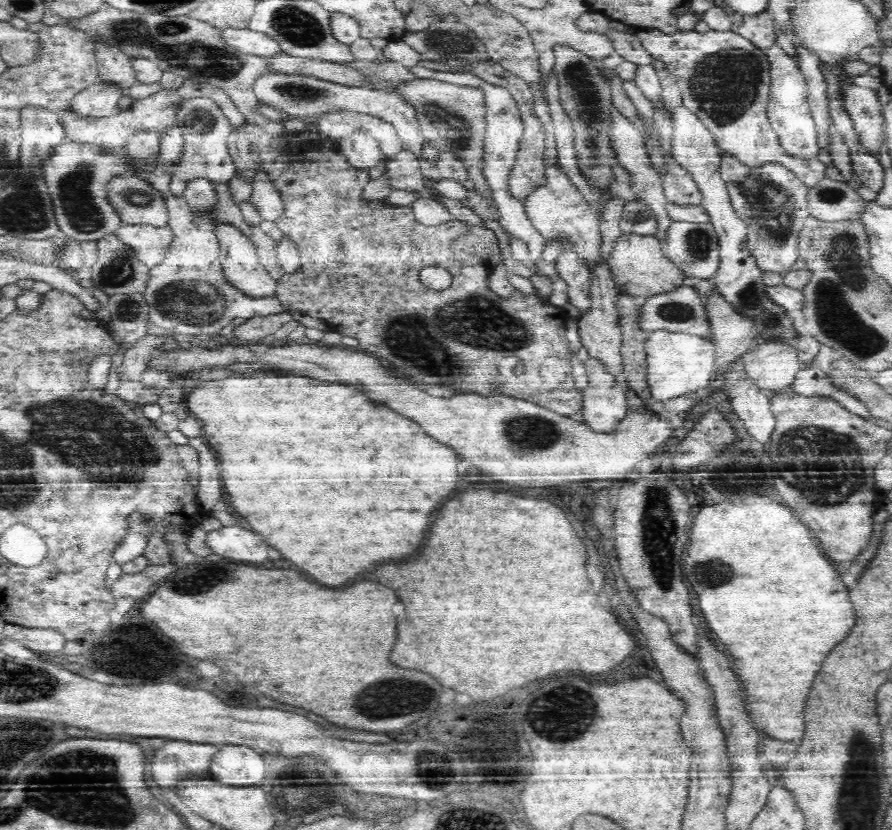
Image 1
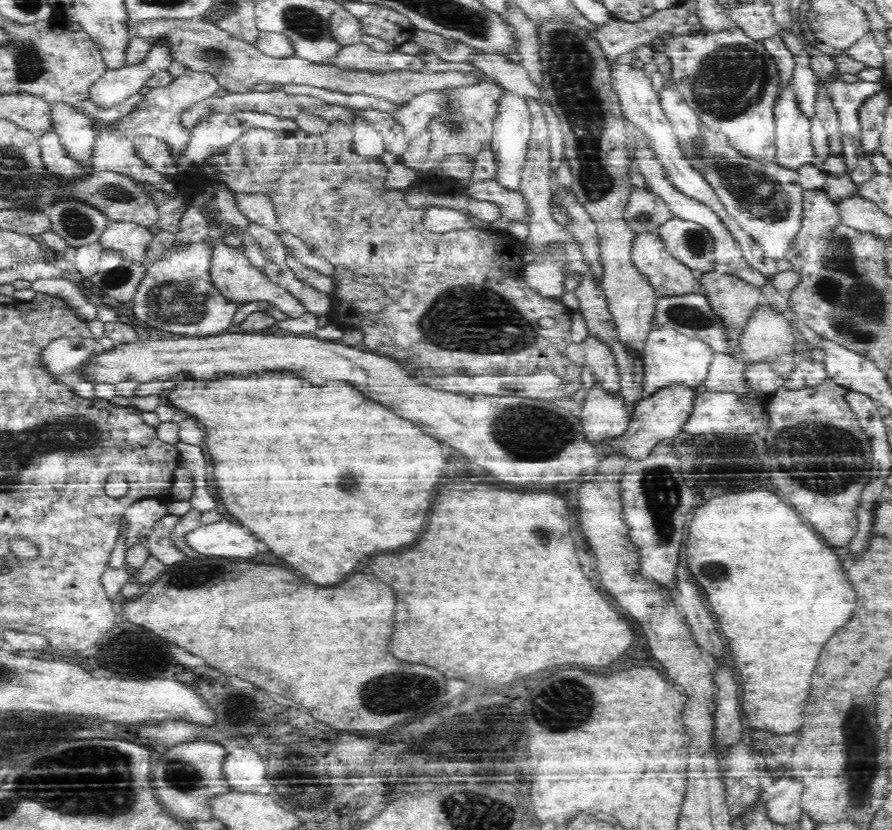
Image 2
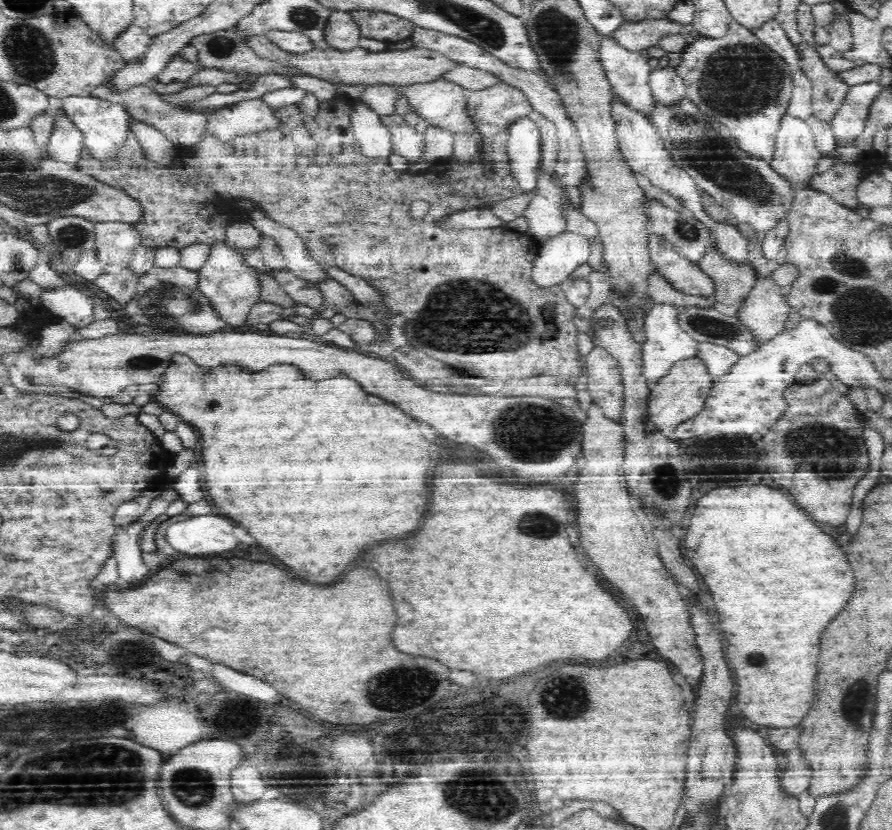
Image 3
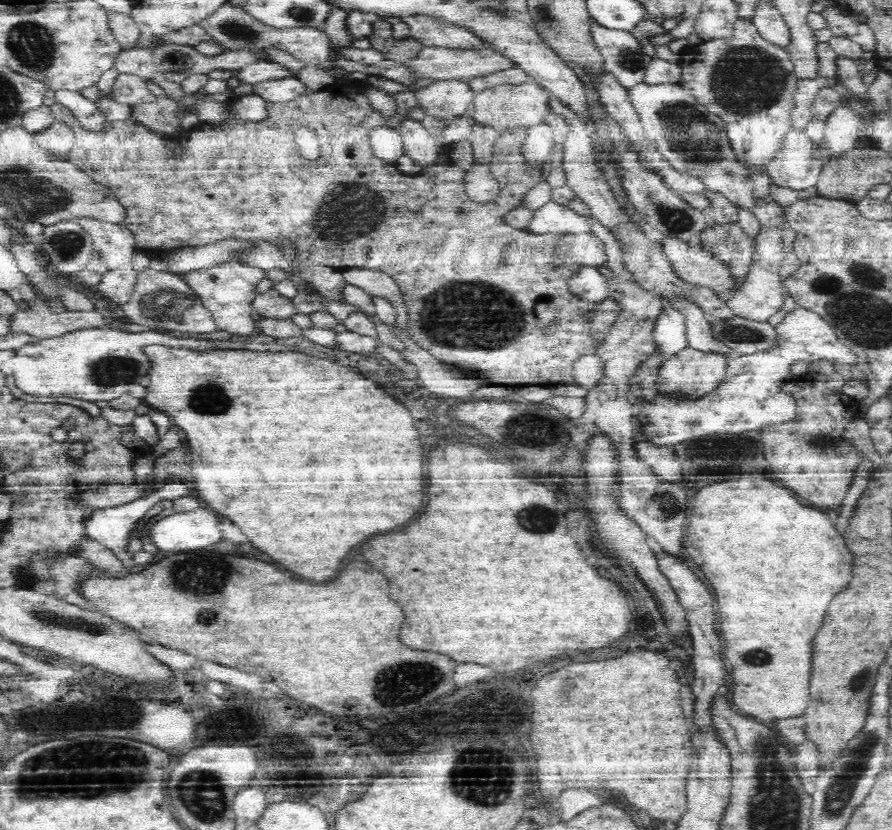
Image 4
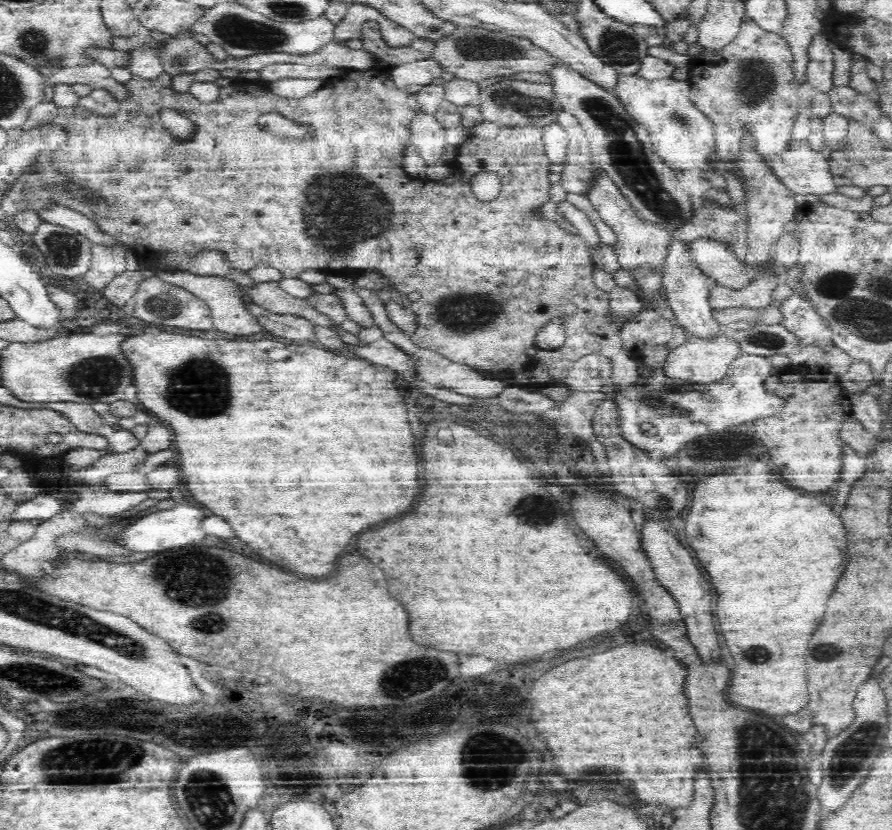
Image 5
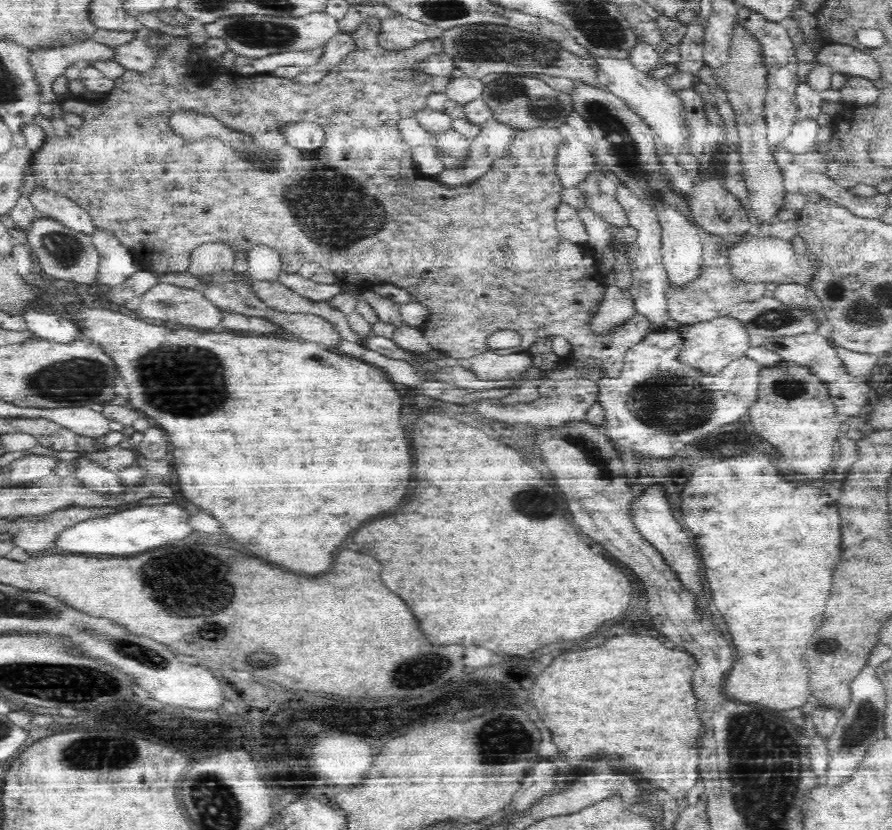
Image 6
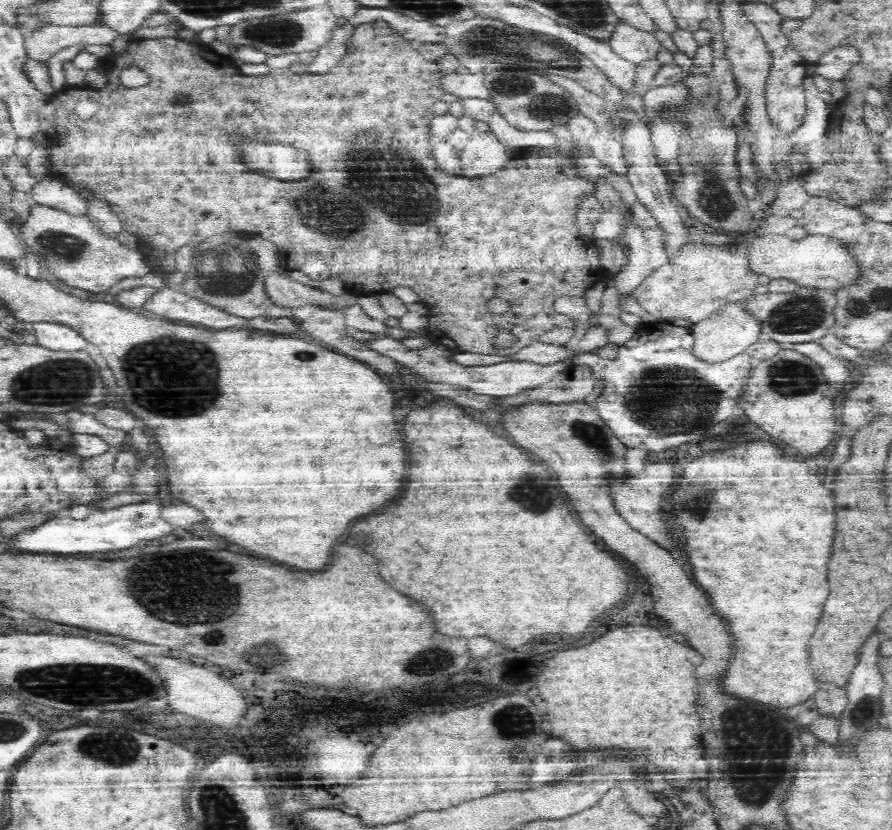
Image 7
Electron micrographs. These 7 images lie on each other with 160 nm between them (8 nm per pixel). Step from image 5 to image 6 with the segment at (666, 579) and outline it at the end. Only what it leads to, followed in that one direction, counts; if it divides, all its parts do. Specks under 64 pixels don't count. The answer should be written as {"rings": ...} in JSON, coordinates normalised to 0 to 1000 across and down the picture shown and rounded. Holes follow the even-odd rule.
{"rings":[[[738,581],[738,583],[731,583],[731,586],[720,592],[713,602],[706,602],[704,620],[706,620],[709,630],[711,630],[720,648],[732,655],[744,669],[751,684],[761,690],[766,702],[775,708],[776,713],[785,714],[786,702],[783,696],[785,671],[774,654],[774,645],[767,641],[767,636],[765,636],[760,625],[756,623],[754,614],[751,614],[751,612],[753,610],[751,610],[749,598],[747,598],[747,586],[742,581]]]}

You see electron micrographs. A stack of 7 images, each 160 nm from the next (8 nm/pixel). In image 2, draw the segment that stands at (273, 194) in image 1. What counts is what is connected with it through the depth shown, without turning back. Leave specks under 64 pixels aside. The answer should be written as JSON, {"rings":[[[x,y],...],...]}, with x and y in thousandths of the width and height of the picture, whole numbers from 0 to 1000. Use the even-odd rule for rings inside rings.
{"rings":[[[262,233],[265,249],[281,269],[308,278],[311,286],[323,282],[313,270],[305,243],[296,234]]]}

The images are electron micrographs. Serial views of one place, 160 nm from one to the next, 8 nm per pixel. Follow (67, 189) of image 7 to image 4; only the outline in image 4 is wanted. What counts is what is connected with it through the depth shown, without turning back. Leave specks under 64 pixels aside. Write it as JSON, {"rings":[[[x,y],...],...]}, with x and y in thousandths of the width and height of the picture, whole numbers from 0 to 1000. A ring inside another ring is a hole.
{"rings":[[[103,261],[81,263],[104,292],[122,325],[148,318],[152,306],[151,289],[143,276],[129,269],[120,269]]]}

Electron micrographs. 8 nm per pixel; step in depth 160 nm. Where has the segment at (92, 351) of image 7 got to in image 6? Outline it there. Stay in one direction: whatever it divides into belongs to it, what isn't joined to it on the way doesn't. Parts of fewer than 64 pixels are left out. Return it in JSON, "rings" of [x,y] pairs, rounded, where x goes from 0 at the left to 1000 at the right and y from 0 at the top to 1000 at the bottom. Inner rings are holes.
{"rings":[[[31,373],[27,378],[31,400],[39,407],[49,408],[61,414],[78,414],[93,410],[90,398],[81,388],[71,386],[57,373]]]}

